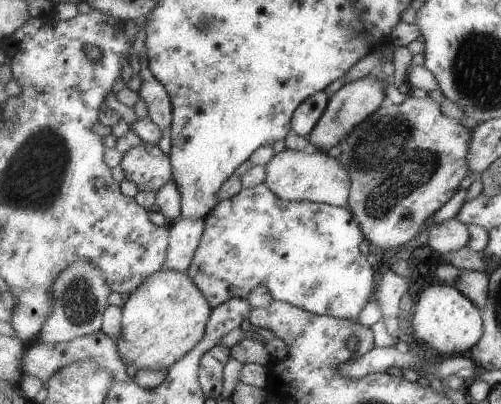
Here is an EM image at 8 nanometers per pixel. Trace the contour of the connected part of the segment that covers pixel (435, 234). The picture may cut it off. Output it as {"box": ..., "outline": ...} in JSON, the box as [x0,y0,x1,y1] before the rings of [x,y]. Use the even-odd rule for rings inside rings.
{"box":[426,215,471,254],"outline":[[[455,215],[453,218],[433,224],[429,230],[426,244],[441,254],[449,254],[449,252],[467,248],[469,242],[471,242],[469,228],[461,220],[457,220]]]}

